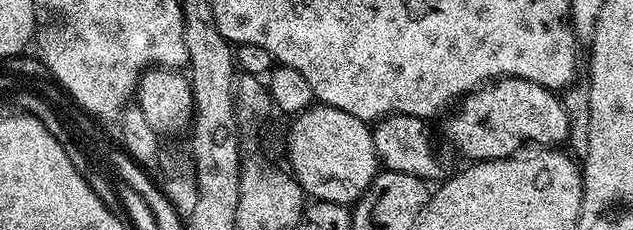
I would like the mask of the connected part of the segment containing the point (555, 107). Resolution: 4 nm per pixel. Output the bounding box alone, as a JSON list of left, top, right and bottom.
[443,78,569,160]

